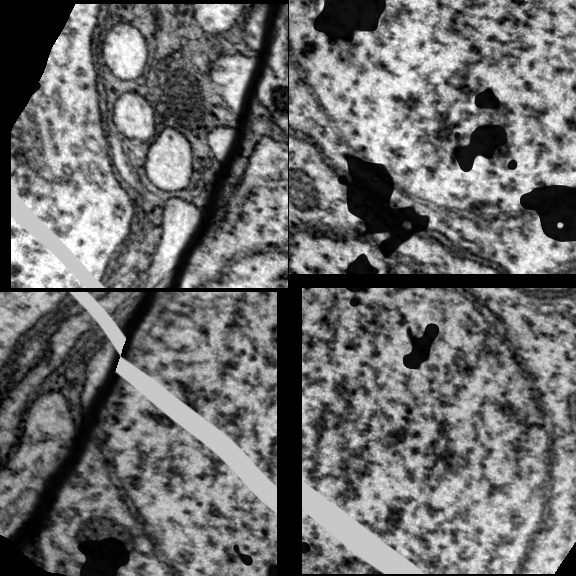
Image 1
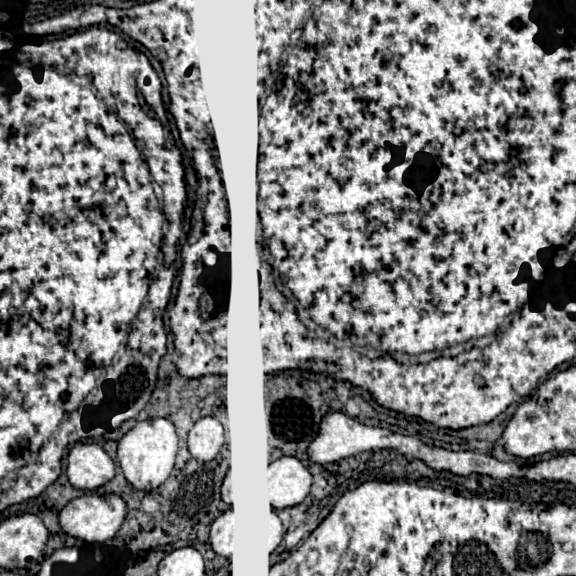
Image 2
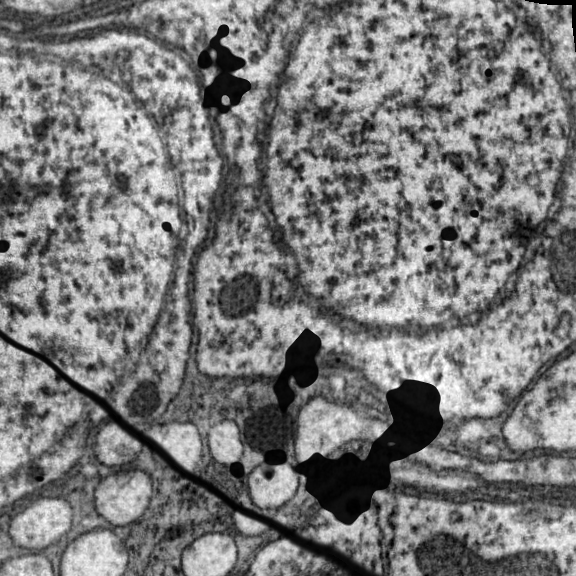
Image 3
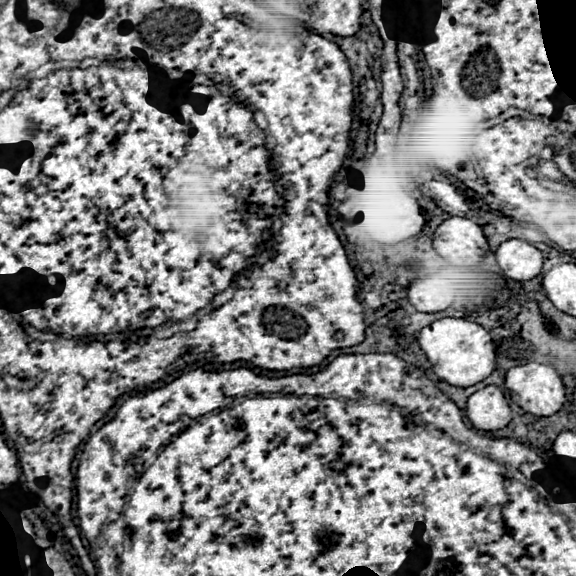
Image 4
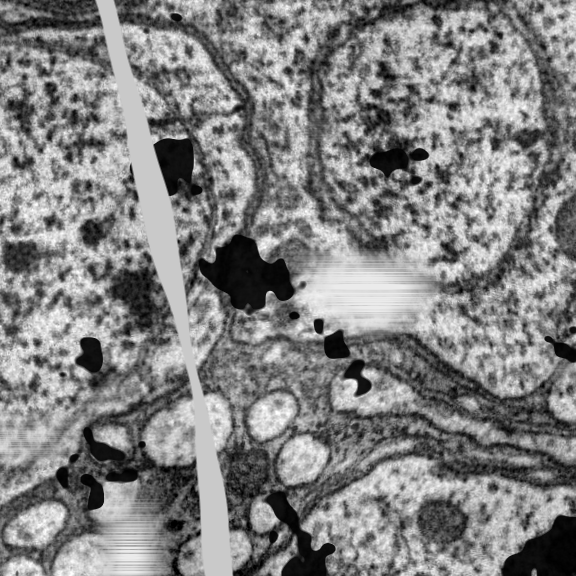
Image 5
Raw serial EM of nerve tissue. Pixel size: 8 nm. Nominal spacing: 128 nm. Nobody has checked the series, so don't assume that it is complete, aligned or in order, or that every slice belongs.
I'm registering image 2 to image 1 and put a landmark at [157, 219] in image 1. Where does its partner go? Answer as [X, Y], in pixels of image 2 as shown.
[331, 473]

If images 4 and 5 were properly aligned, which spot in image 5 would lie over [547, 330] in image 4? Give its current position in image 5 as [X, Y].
[162, 529]

